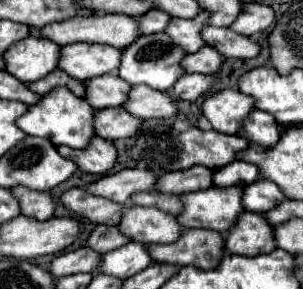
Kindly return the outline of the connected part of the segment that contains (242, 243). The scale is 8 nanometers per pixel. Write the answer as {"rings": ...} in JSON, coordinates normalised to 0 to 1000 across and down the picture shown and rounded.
{"rings":[[[805,730],[799,744],[785,744],[785,772],[772,779],[772,792],[746,806],[739,862],[752,862],[752,875],[805,889],[891,875],[911,862],[904,792],[858,737]]]}

